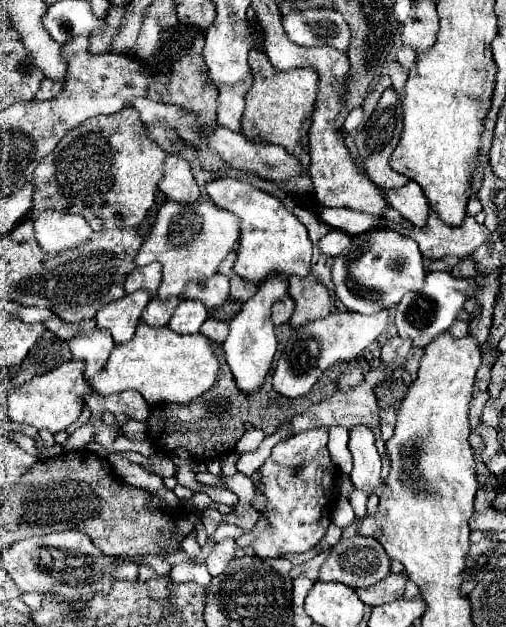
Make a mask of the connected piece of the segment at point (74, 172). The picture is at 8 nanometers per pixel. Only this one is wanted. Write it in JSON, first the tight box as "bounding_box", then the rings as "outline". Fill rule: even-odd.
{"bounding_box":[31,106,165,232],"outline":[[[133,106],[117,114],[93,116],[69,130],[57,148],[39,162],[31,218],[35,220],[45,210],[61,210],[85,216],[95,232],[137,226],[155,200],[165,156],[163,148],[147,136]]]}

